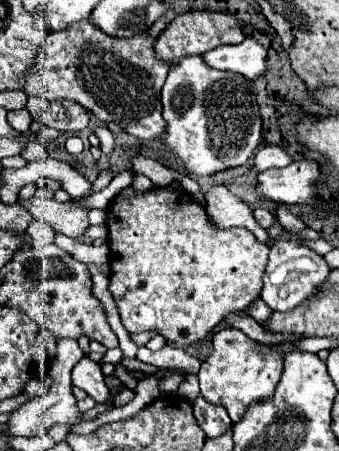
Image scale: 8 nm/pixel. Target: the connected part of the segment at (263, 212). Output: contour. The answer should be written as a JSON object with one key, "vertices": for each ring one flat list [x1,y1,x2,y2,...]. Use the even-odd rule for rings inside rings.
{"vertices":[[255,209,255,211,253,211,253,217,255,217,255,221,257,221,263,229,269,229,269,227,273,227,273,225,277,223,275,215,269,213,267,209]]}

